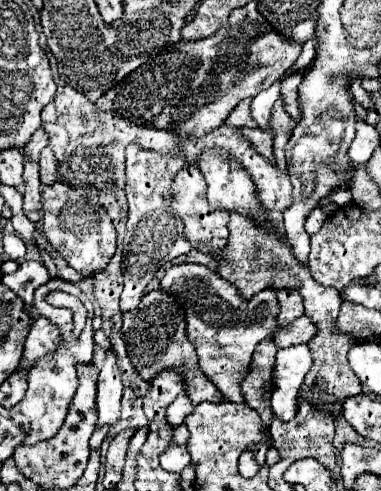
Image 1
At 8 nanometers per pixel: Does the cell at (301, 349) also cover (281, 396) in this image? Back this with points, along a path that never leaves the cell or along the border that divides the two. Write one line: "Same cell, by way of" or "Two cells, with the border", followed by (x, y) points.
Same cell, by way of (290, 373)

